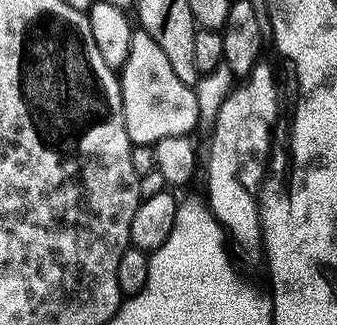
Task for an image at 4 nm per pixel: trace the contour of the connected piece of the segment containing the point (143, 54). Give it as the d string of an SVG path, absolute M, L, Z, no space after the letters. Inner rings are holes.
M133 32L130 59L126 59L119 79L124 100L126 131L130 131L133 146L154 147L162 139L195 134L195 129L202 125L195 88L178 79L162 47L158 47L158 43L154 43L148 33Z

